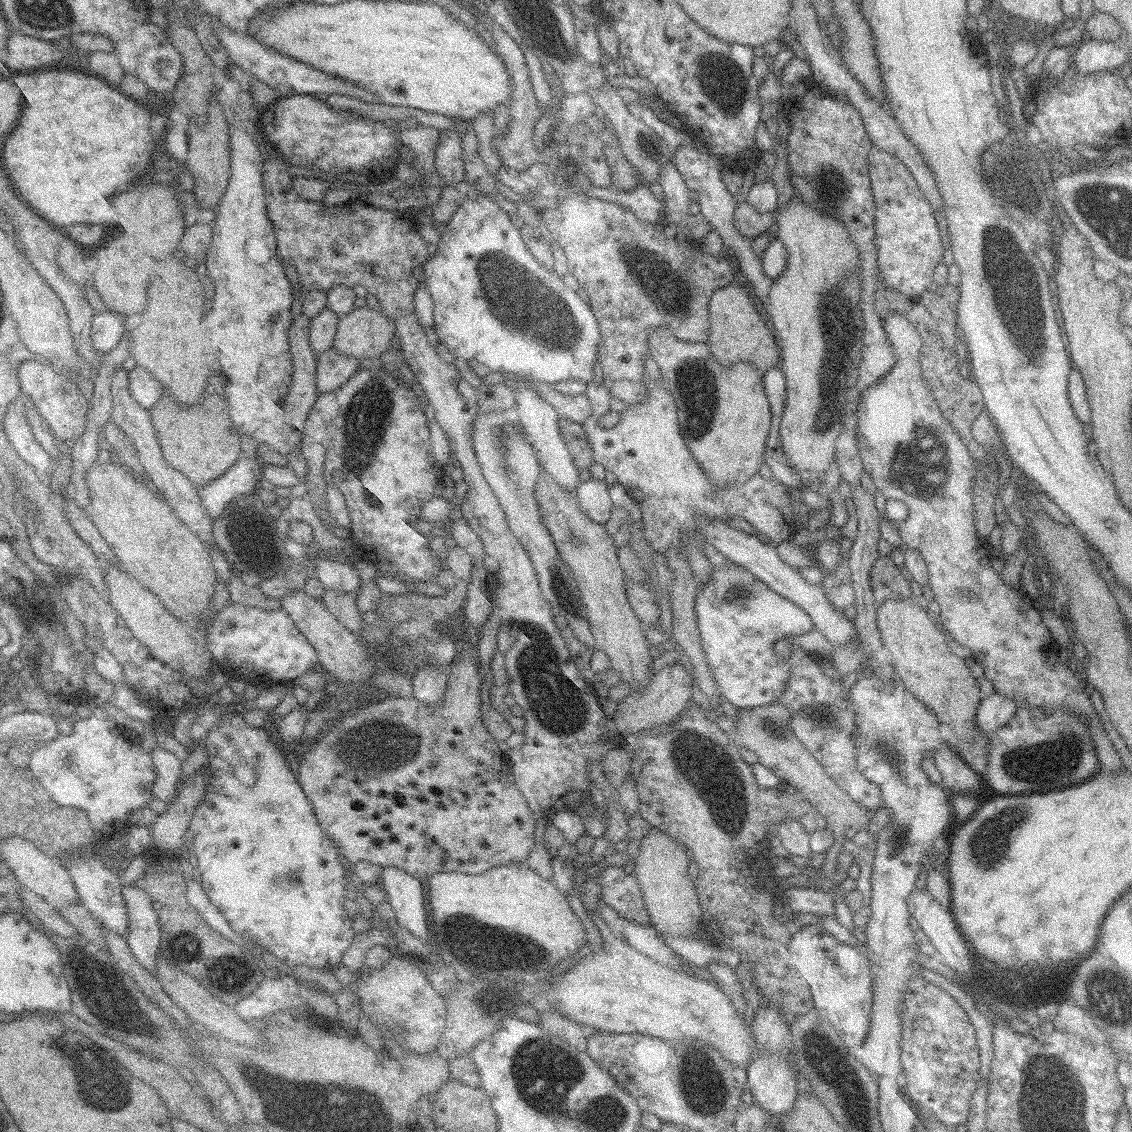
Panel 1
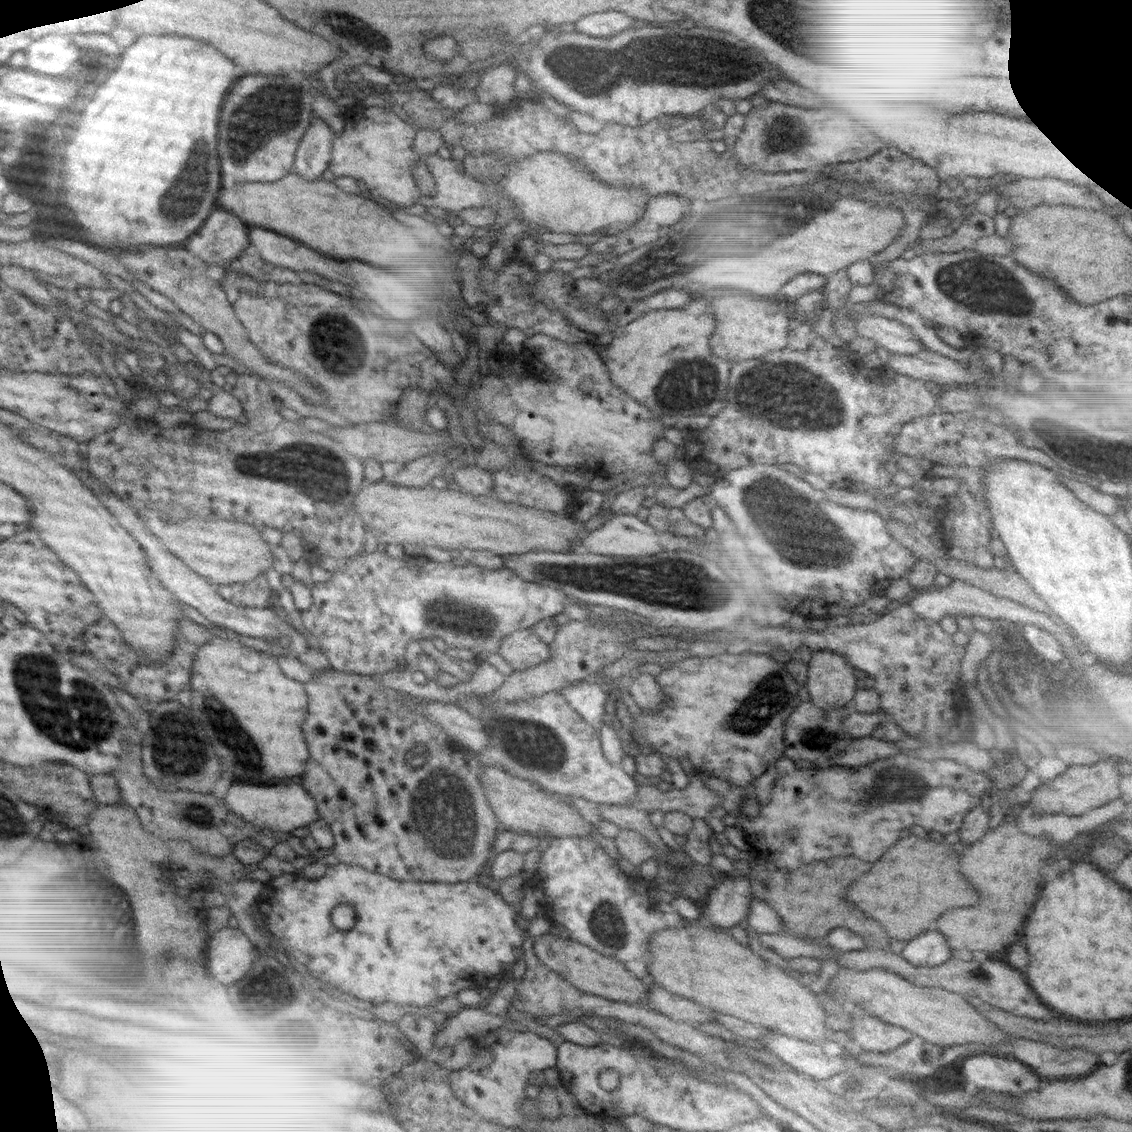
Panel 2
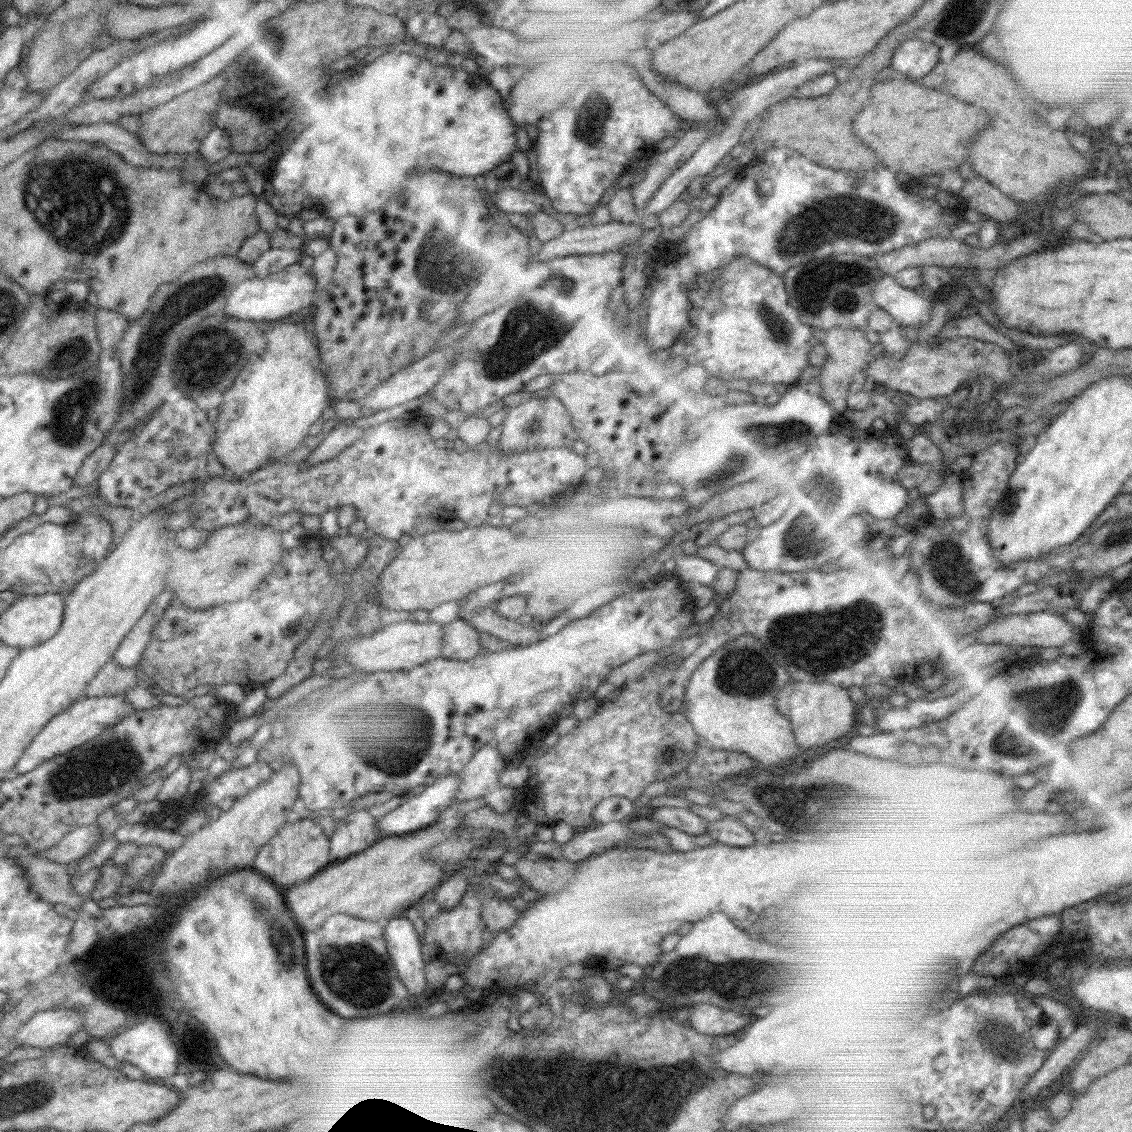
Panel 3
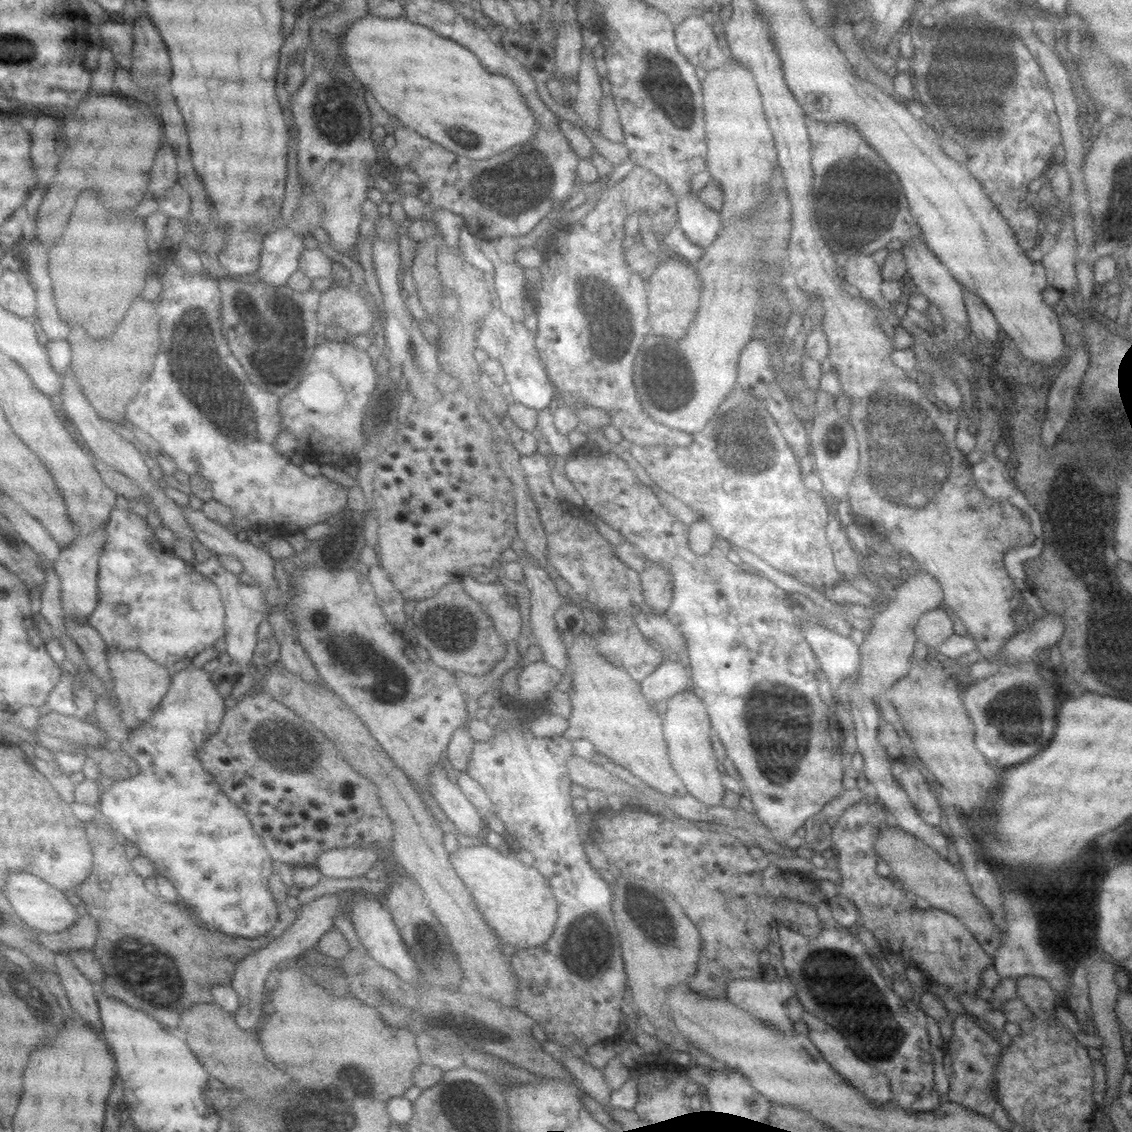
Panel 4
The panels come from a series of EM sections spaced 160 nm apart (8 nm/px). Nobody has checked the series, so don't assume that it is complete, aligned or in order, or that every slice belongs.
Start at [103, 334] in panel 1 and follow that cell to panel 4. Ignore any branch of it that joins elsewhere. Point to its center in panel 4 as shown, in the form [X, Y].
[17, 292]

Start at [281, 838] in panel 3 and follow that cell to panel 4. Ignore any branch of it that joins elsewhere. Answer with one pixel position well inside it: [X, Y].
[911, 781]

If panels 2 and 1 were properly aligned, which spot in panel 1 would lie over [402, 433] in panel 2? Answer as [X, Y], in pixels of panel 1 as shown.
[724, 679]

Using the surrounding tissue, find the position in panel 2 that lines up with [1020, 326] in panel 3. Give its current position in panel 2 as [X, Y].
[1010, 673]

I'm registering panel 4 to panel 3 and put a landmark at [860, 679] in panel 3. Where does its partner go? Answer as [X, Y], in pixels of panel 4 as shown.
[638, 264]

